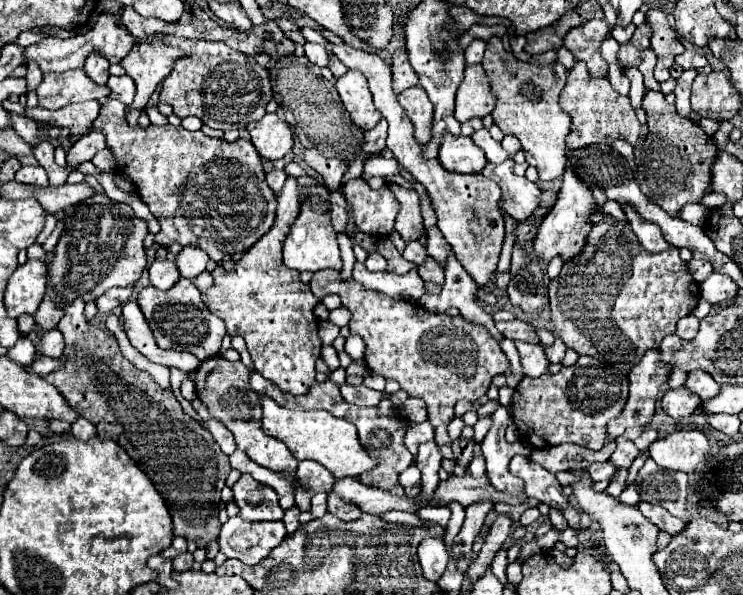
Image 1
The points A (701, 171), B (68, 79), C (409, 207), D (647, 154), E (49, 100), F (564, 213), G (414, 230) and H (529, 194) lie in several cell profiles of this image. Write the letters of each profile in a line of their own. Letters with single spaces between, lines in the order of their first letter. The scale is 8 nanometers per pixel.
A D
B E
C G
F
H

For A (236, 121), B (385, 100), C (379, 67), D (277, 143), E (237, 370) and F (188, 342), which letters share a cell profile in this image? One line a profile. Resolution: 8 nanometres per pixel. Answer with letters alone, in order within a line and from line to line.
A
B C
D
E
F

